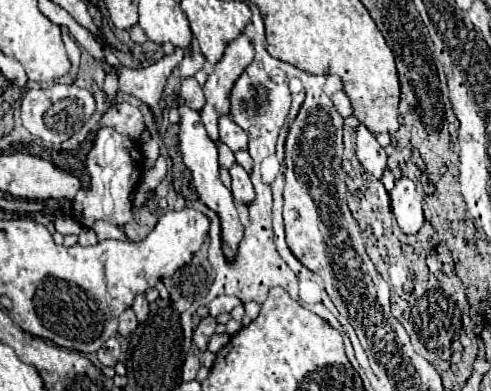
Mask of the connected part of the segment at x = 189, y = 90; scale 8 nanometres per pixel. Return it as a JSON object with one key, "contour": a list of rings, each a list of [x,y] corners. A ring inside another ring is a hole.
{"contour":[[[184,78],[182,80],[180,96],[184,98],[188,108],[192,108],[192,110],[200,110],[204,106],[204,92],[202,92],[200,84],[196,82],[196,78]]]}

